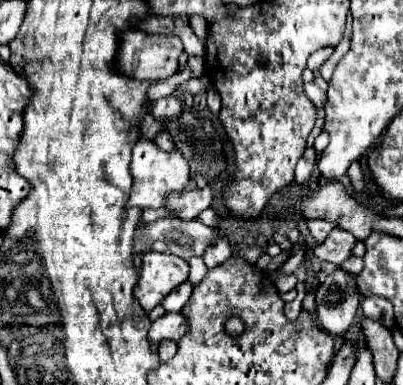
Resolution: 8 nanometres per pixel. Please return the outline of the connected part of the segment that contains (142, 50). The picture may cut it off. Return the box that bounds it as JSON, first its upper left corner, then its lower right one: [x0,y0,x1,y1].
[116,31,184,81]

